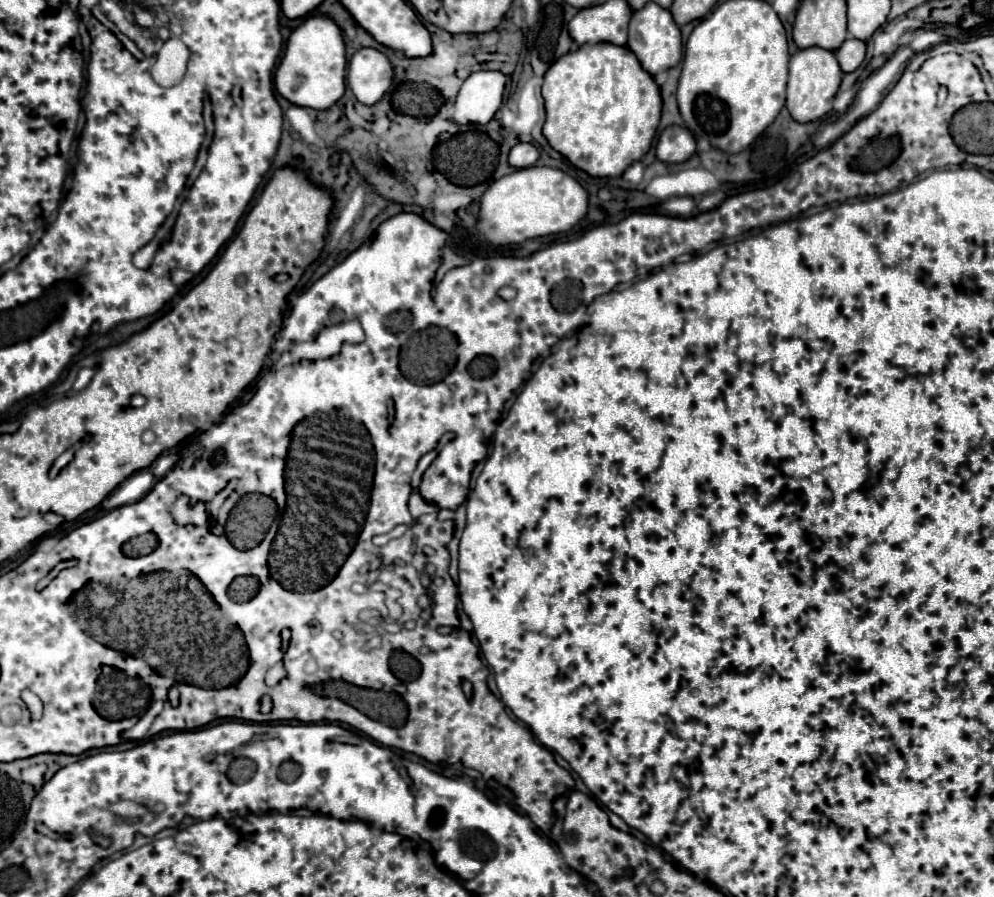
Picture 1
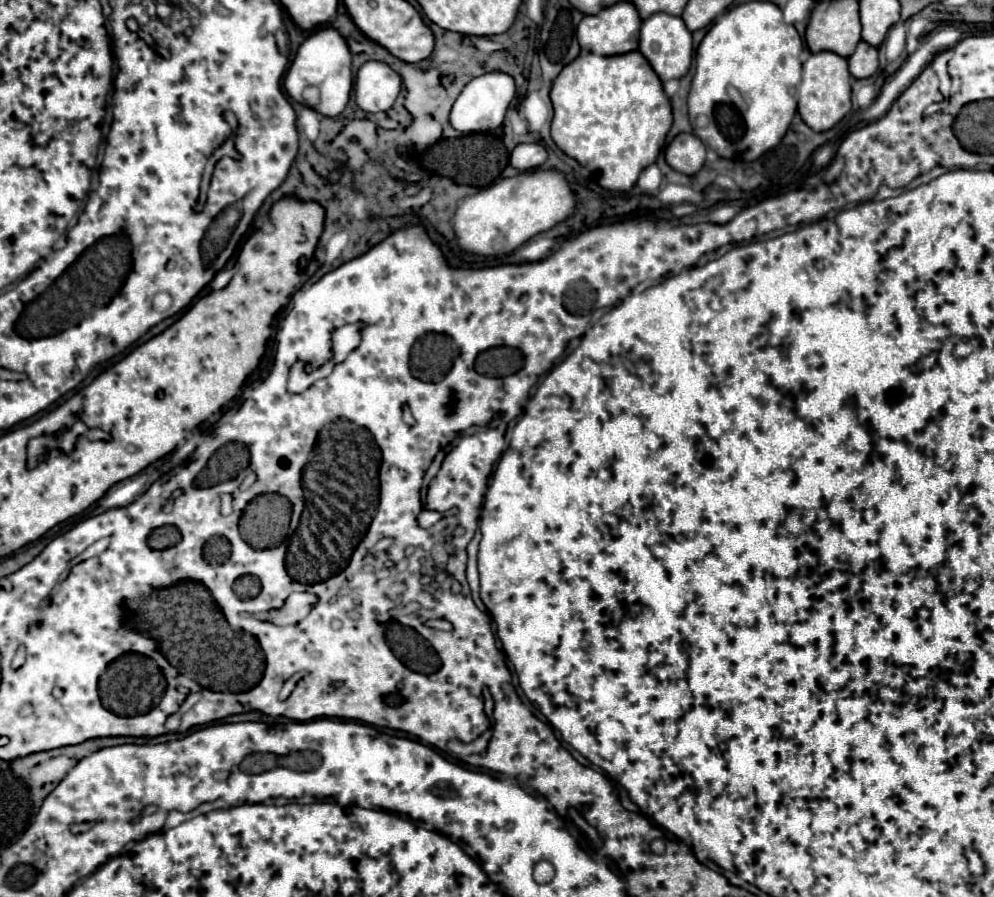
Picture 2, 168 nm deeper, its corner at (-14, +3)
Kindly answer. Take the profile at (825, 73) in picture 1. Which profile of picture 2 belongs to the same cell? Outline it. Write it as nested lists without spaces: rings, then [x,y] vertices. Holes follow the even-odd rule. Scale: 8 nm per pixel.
[[[835,52],[811,54],[803,64],[803,80],[799,86],[799,114],[807,126],[815,132],[833,128],[851,110],[851,82],[853,76],[847,66],[847,58]]]

